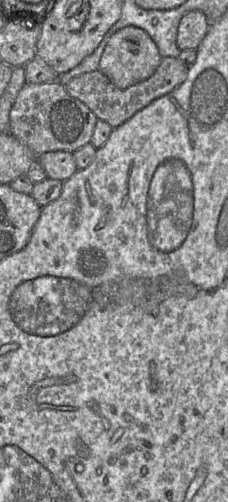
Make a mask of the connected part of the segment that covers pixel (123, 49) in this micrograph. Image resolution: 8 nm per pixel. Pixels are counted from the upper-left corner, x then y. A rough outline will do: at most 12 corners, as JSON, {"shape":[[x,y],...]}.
{"shape":[[126,26],[99,62],[119,89],[153,75],[162,57],[146,31]]}

